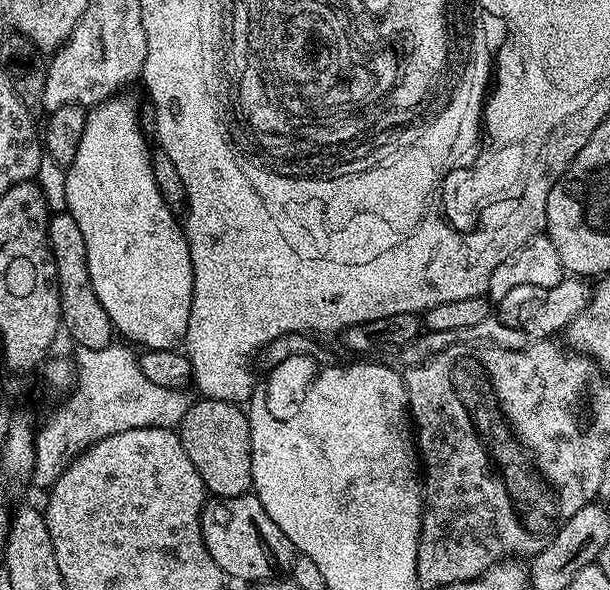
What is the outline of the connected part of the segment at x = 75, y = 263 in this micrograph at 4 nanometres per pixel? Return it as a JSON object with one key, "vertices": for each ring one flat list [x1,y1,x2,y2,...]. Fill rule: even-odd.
{"vertices":[[63,210,52,214,49,218,49,245,53,253,53,261,57,265,57,285,59,286,59,304,61,305,61,327,71,334,75,345,85,349,105,349,116,338,115,326,111,324,109,313,97,301,97,293,93,293,93,281,87,268,87,250,85,237,81,237,81,228,73,221,70,211]]}

